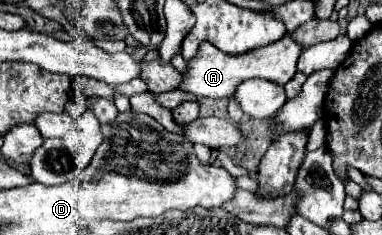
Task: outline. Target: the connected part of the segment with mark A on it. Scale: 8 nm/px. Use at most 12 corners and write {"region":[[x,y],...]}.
{"region":[[289,34],[229,58],[209,42],[181,88],[231,98],[249,78],[287,84],[303,52]]}

